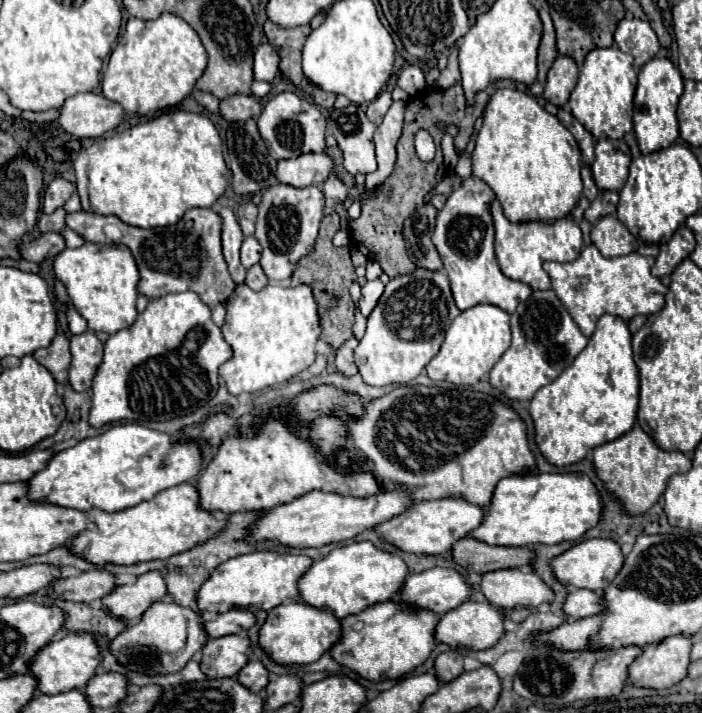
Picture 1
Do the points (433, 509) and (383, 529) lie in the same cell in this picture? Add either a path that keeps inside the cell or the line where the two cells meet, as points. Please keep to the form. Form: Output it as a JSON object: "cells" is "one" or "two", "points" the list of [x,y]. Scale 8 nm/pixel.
{"cells":"one","points":[[409,513]]}

